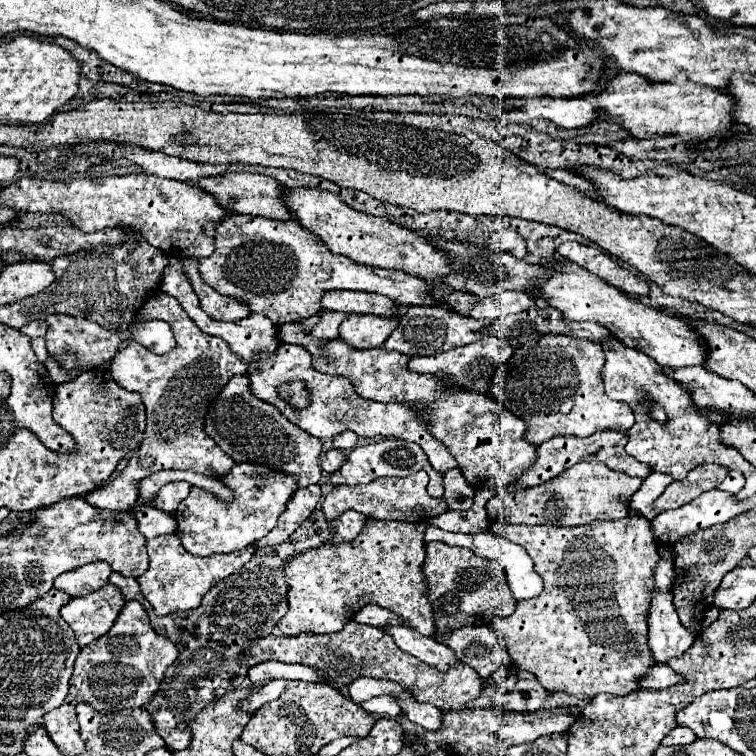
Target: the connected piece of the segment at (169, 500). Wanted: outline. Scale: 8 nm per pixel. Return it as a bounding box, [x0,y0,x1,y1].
[154,481,192,513]

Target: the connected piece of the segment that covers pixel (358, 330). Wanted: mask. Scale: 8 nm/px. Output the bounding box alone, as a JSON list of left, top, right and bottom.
[340,315,400,349]

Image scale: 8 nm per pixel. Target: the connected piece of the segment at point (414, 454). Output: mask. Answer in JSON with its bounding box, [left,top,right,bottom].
[330,439,444,497]

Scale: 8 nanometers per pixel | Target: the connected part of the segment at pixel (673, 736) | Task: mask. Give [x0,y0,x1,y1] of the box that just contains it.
[662,727,696,745]

